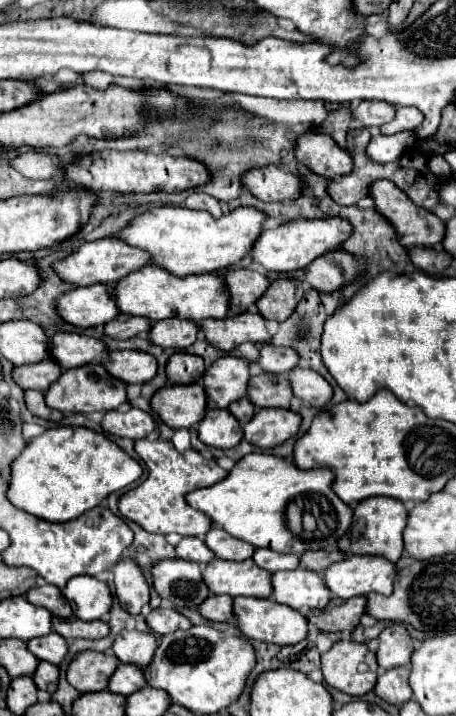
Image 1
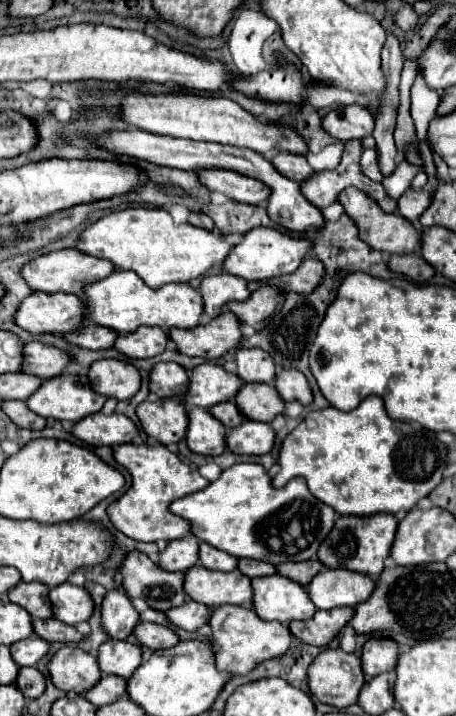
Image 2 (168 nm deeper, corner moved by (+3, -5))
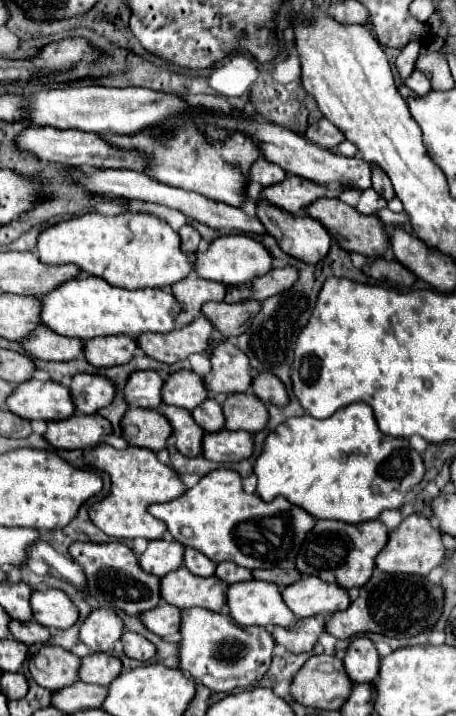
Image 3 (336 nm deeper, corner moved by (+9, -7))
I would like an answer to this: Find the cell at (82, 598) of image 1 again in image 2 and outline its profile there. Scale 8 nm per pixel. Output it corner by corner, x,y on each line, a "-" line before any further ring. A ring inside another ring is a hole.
62,583
58,587
52,587
48,599
54,611
54,619
68,625
88,621
94,611
94,601
88,595
88,591
72,583

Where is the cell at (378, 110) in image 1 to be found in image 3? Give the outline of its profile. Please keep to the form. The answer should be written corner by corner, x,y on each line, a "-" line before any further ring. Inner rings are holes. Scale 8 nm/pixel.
320,117
308,125
306,139
324,149
336,149
336,145
344,141
344,133
340,133
340,129
336,129
336,125
332,125
326,117

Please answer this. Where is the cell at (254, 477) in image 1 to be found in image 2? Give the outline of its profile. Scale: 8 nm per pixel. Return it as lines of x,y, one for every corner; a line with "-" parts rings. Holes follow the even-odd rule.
238,463
238,465
222,471
220,477
216,481
212,481
206,489
172,501
170,511
174,515
190,521
190,531
200,541
204,541
220,551
226,551
238,559
248,557
248,559
268,561
272,565
278,565
284,561
312,559
314,551
318,551
318,543
322,543
322,539
330,533
330,527
334,525
334,519
336,519
336,511
330,511
330,507
326,507
324,503
318,503
318,499
314,499
310,495
308,487
306,487
306,483
302,483
302,479
292,479
286,487
274,489
268,473
258,463
-
296,499
302,499
302,515
310,515
310,517
302,517
302,529
304,529
304,537
308,541
308,549
294,557
284,555
284,553
272,553
266,547
266,543
260,539
258,527
270,515
280,511
286,503
292,503

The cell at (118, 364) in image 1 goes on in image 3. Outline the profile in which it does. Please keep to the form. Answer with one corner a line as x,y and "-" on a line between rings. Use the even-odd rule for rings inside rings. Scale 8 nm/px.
80,373
74,375
70,393
80,413
96,413
98,409
108,407
116,395
116,383
106,375

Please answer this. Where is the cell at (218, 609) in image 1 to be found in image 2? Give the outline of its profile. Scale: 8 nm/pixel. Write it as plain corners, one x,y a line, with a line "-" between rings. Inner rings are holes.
186,601
180,607
174,607
172,611
166,611
166,617
170,619
172,625
186,629
186,631
196,631
202,625
208,623
210,619
210,609
202,607
202,603

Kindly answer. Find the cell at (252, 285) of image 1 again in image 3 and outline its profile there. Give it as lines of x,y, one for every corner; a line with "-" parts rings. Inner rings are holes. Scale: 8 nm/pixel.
192,270
186,279
172,285
172,293
182,303
182,315
176,317
176,327
184,327
200,315
206,301
222,301
226,295
226,285
203,279

